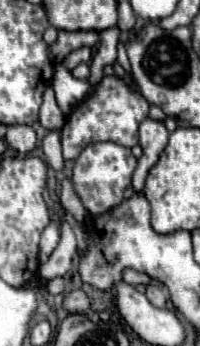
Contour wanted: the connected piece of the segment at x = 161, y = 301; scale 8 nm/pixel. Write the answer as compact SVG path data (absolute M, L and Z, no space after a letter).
M148 285L148 289L146 289L146 297L148 297L148 301L150 301L154 307L158 307L158 309L164 309L166 303L168 303L164 289L160 289L158 285Z

